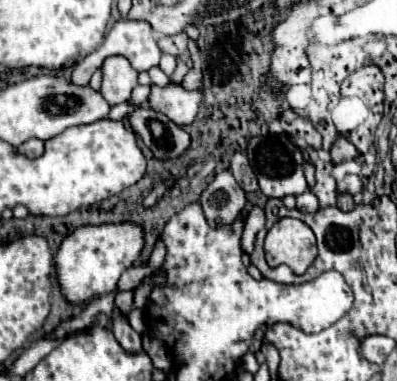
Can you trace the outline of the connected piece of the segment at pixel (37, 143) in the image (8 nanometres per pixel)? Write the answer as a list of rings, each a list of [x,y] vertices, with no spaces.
[[[27,140],[25,144],[21,144],[17,148],[21,154],[29,156],[29,158],[37,158],[43,154],[43,140]]]

